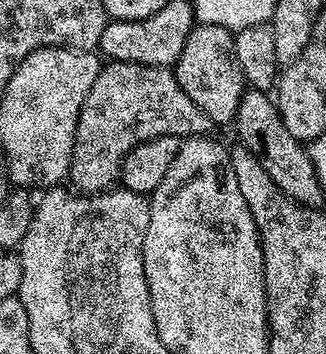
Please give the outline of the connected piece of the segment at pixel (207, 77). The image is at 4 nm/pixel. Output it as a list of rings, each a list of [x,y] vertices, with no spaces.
[[[194,24],[187,43],[183,43],[183,55],[179,55],[175,72],[179,87],[187,91],[187,99],[212,119],[214,126],[232,126],[237,120],[239,103],[247,88],[245,76],[235,55],[234,34],[218,25]]]

